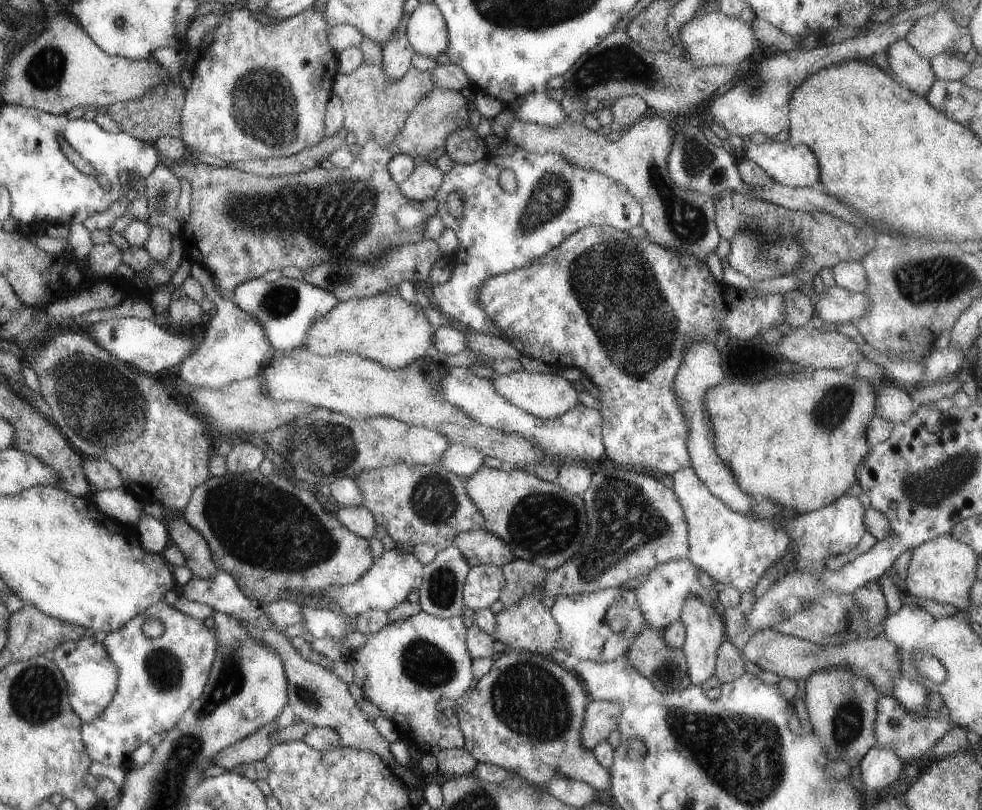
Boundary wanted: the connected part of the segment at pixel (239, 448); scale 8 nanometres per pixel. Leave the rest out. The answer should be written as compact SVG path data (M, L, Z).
M237 440L225 456L225 470L229 474L253 472L265 459L264 450L255 448L249 441Z

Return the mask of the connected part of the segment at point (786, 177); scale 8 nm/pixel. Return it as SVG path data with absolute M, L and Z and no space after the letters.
M767 139L763 143L755 144L748 140L745 148L738 156L750 160L765 172L771 180L789 188L813 186L819 180L816 158L811 149L805 145L790 145L787 141L777 142L775 139Z

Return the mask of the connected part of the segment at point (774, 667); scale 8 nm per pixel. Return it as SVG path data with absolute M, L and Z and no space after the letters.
M761 629L757 631L741 648L741 656L744 660L753 662L759 670L771 672L780 678L789 678L794 682L806 681L813 672L817 670L827 670L827 668L841 668L851 672L857 678L867 680L873 684L879 692L879 696L891 695L891 680L901 674L901 662L899 662L899 652L897 648L889 642L883 640L880 635L857 638L841 646L828 646L813 644L812 642L779 634L771 629Z

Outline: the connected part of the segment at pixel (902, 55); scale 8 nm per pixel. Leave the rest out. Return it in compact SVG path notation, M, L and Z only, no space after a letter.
M899 38L885 48L887 66L895 76L895 82L913 94L923 94L933 84L933 72L929 60L918 55L905 39Z

